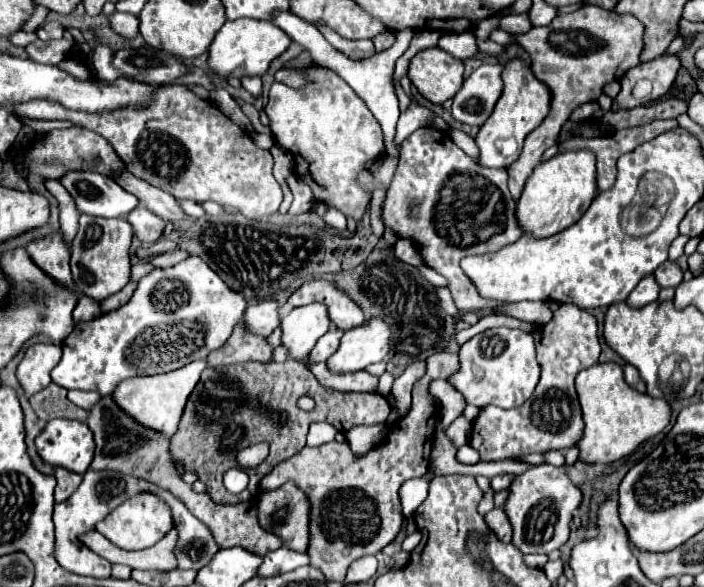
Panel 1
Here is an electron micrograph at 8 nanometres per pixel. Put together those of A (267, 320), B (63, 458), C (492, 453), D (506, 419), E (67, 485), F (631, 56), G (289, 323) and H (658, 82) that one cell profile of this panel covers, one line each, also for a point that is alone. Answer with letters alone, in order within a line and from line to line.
A
B
C D
E
F
G
H

